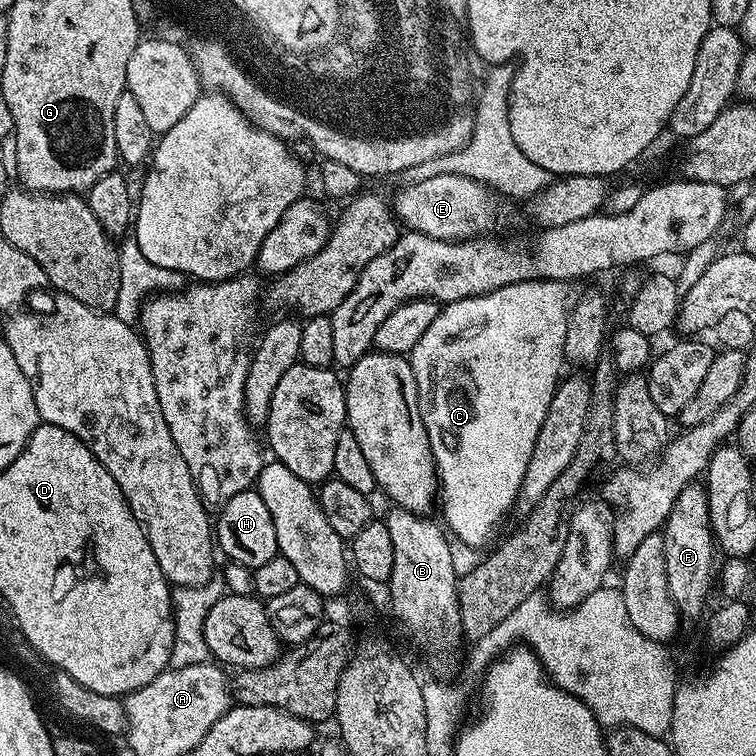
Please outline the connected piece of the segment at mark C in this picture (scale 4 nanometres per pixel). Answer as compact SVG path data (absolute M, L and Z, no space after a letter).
M534 279L502 286L498 290L487 292L485 296L471 296L465 300L455 300L452 304L445 304L438 314L438 318L434 318L434 322L430 322L430 330L426 330L426 334L422 334L418 346L414 346L410 353L414 378L418 382L420 409L424 411L426 434L430 438L430 450L436 459L438 500L442 508L444 504L445 521L443 520L443 523L457 541L460 539L462 543L469 544L472 548L480 548L483 544L488 543L491 545L497 539L495 536L496 531L500 528L500 523L507 518L508 511L512 507L514 509L517 507L520 499L520 487L526 478L526 468L530 466L530 456L534 454L534 442L538 438L538 430L542 430L546 410L554 398L556 385L562 379L562 373L565 371L563 368L566 368L564 347L566 346L570 309L574 304L572 292L568 288L571 287L563 280Z

